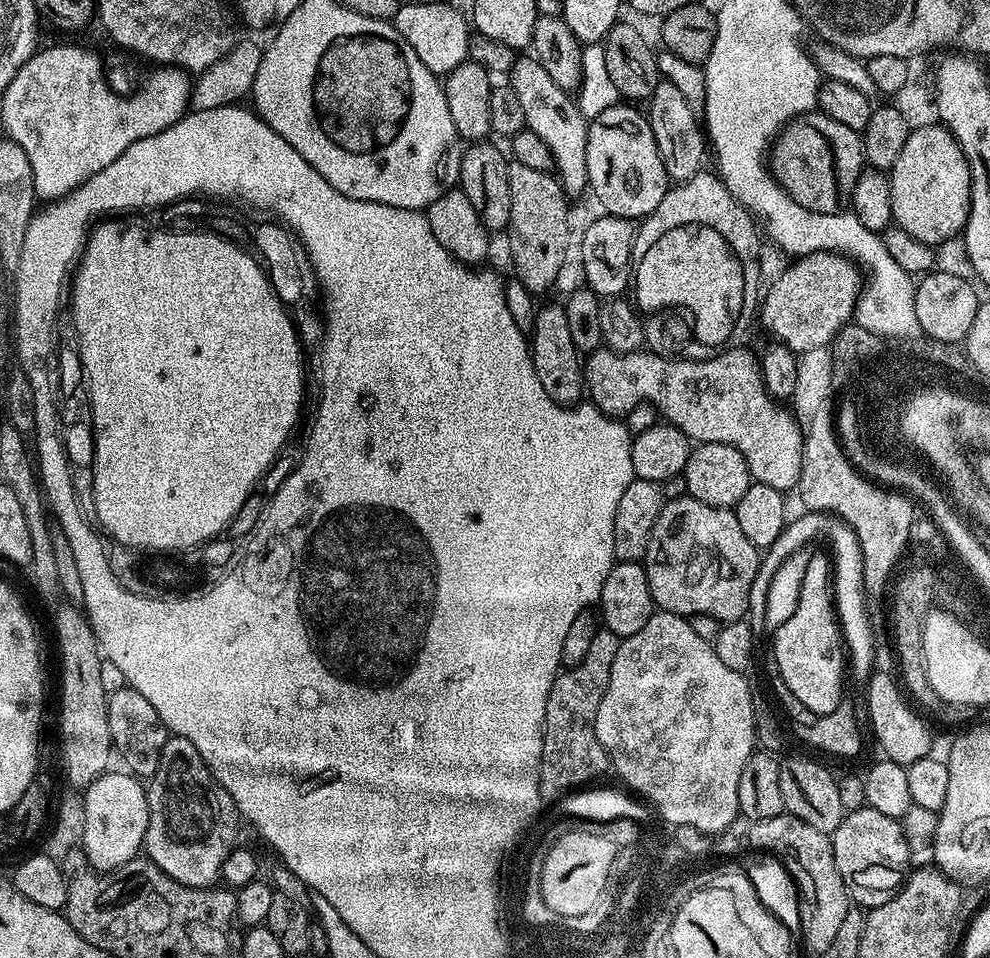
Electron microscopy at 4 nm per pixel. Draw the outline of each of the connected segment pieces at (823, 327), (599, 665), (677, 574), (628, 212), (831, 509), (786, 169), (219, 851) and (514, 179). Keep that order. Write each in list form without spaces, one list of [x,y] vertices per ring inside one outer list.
[[[812,252],[809,256],[802,256],[791,261],[792,265],[789,266],[788,269],[785,270],[784,273],[781,274],[780,277],[777,278],[776,281],[773,282],[772,285],[767,288],[762,296],[762,316],[764,312],[764,324],[769,328],[770,331],[773,332],[775,339],[779,341],[781,344],[788,345],[789,348],[792,349],[793,352],[797,354],[801,354],[806,351],[814,350],[815,348],[827,348],[829,345],[833,343],[833,340],[836,339],[836,336],[839,334],[841,328],[844,325],[847,325],[849,321],[853,319],[855,310],[856,310],[856,302],[860,299],[862,293],[862,272],[859,267],[849,257],[838,253],[838,252]]]
[[[600,630],[590,645],[586,656],[577,664],[557,675],[550,686],[550,694],[546,698],[546,718],[544,719],[544,737],[542,738],[542,758],[540,759],[540,799],[553,802],[591,785],[604,771],[609,771],[608,751],[596,738],[596,715],[602,702],[602,694],[606,694],[610,682],[610,670],[614,666],[614,658],[618,654],[621,637],[607,630]]]
[[[686,495],[665,503],[654,522],[642,563],[648,576],[652,603],[659,611],[673,612],[685,618],[706,614],[727,622],[747,617],[750,588],[758,572],[761,555],[761,549],[752,545],[746,534],[742,534],[742,526],[738,526],[738,518],[732,508],[715,508]]]
[[[617,102],[612,108],[602,110],[602,114],[591,117],[586,142],[586,170],[588,188],[600,199],[604,207],[601,209],[609,216],[625,216],[635,221],[649,216],[658,202],[662,202],[670,181],[666,166],[662,166],[662,154],[658,154],[658,142],[654,142],[647,115],[632,108],[635,107]]]
[[[832,408],[819,410],[812,424],[812,435],[804,437],[802,470],[794,495],[800,499],[804,512],[835,513],[852,528],[862,550],[864,595],[869,601],[882,599],[884,592],[886,596],[889,568],[907,535],[909,507],[899,496],[884,495],[867,486],[865,475],[861,475],[844,455],[834,427]]]
[[[819,110],[788,121],[770,148],[770,171],[797,208],[818,214],[843,213],[851,205],[852,191],[865,167],[861,133],[842,126]]]
[[[169,735],[167,742],[162,746],[158,770],[150,777],[150,783],[147,785],[146,791],[148,794],[148,829],[144,835],[143,851],[146,853],[147,859],[153,860],[167,876],[174,878],[180,884],[185,884],[191,888],[213,887],[221,879],[226,858],[232,852],[233,848],[237,847],[236,820],[238,821],[238,813],[236,803],[232,801],[230,794],[225,788],[212,776],[212,771],[206,766],[202,754],[198,754],[198,746],[194,746],[194,742],[190,742],[190,738]]]
[[[512,162],[508,165],[510,178],[510,222],[506,229],[508,244],[512,247],[512,264],[516,267],[516,276],[532,292],[544,292],[560,276],[564,268],[564,259],[568,256],[568,203],[569,197],[560,187],[559,179],[552,172],[534,170],[531,166],[522,166]]]

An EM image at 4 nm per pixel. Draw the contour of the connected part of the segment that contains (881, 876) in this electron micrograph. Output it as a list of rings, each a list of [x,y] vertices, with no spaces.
[[[865,806],[847,813],[843,822],[830,833],[830,839],[834,866],[838,866],[838,874],[842,874],[849,889],[892,894],[903,885],[910,861],[906,838],[897,817],[878,814],[878,810]]]

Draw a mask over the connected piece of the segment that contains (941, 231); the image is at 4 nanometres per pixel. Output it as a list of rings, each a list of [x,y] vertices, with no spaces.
[[[913,127],[909,131],[906,146],[902,146],[902,154],[898,154],[898,162],[894,162],[888,181],[890,182],[890,202],[895,227],[906,230],[906,234],[918,238],[918,242],[941,246],[940,244],[946,243],[951,236],[959,237],[968,224],[968,215],[972,205],[972,175],[960,143],[952,137],[947,128],[935,127]]]

